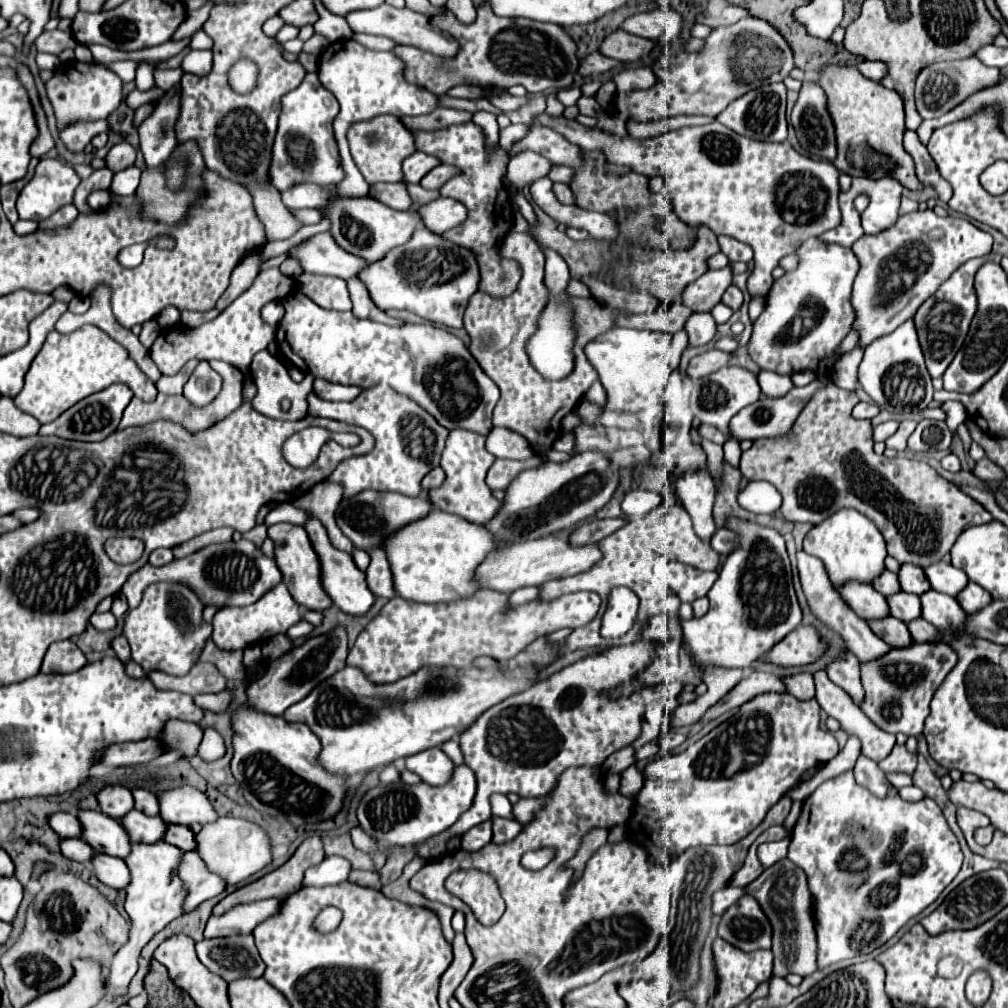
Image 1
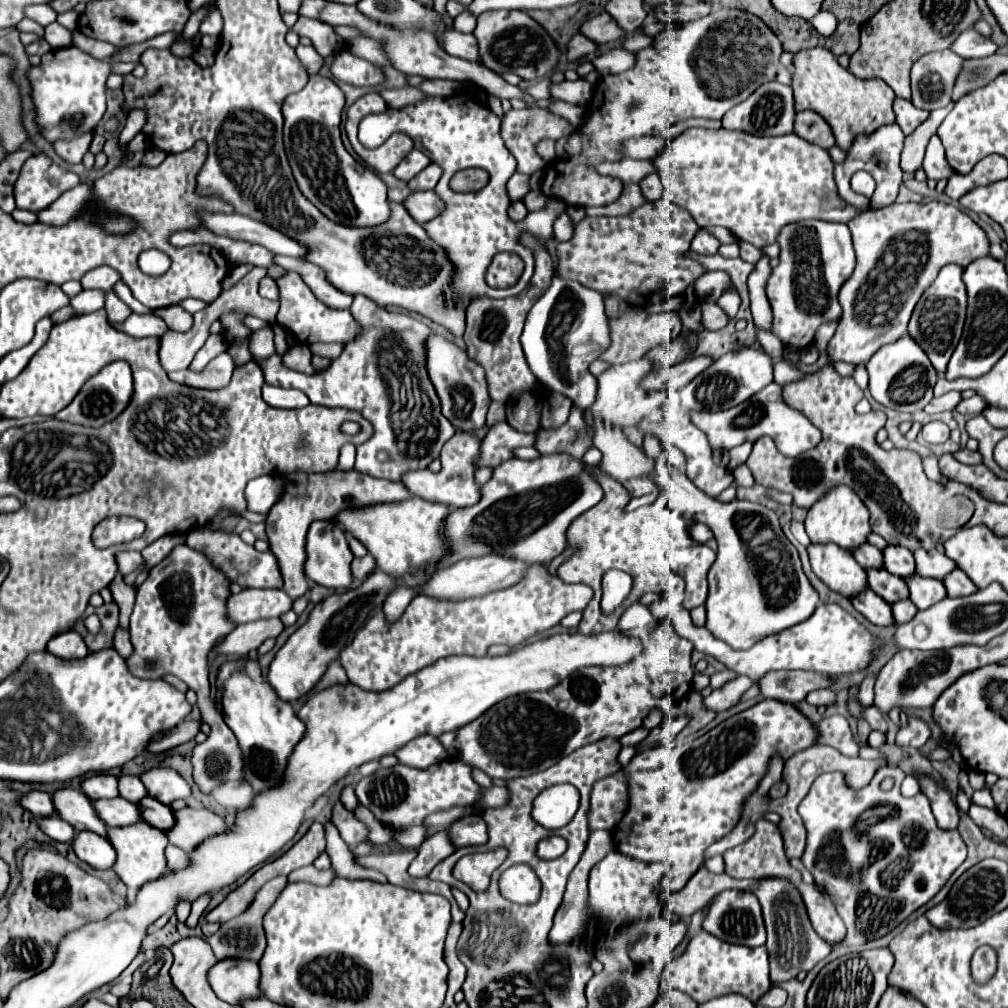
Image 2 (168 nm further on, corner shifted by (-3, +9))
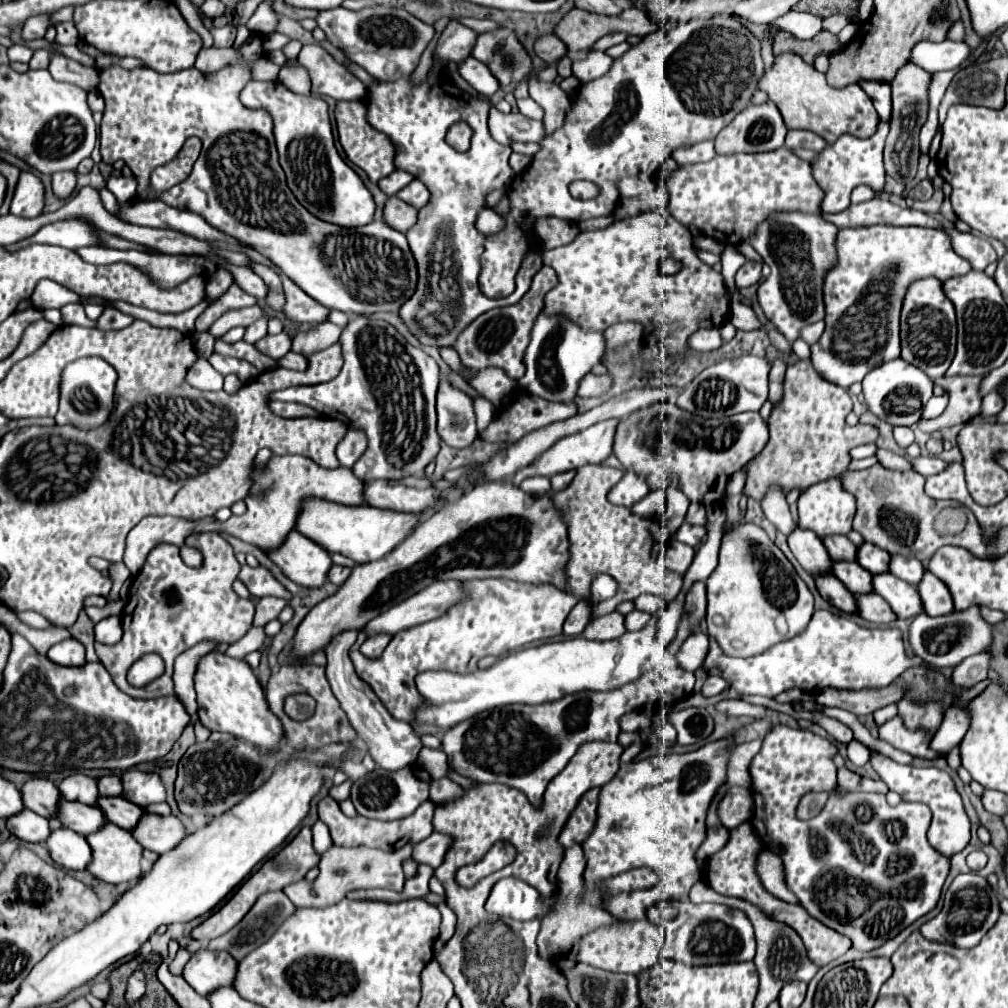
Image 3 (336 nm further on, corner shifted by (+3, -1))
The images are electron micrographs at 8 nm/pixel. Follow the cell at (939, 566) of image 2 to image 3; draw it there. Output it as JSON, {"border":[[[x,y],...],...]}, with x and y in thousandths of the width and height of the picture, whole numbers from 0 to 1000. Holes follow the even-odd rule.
{"border":[[[884,551],[884,557],[882,557],[882,566],[904,578],[904,580],[910,580],[916,572],[916,561],[910,557],[910,555],[900,555],[900,553],[894,553],[894,551]]]}

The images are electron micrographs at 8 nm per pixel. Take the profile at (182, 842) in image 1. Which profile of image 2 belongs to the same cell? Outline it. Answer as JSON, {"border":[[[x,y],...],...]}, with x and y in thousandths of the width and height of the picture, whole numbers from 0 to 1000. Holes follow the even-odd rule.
{"border":[[[144,791],[142,795],[136,797],[136,801],[138,801],[142,813],[160,824],[166,824],[166,822],[170,822],[170,818],[174,818],[174,809],[168,799],[162,799],[150,791]]]}

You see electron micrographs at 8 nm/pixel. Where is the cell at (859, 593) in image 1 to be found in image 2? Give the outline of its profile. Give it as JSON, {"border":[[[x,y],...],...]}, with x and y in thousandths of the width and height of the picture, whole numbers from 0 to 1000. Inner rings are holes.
{"border":[[[803,541],[803,555],[807,568],[828,588],[846,594],[860,580],[860,566],[844,553],[842,547],[830,541]]]}

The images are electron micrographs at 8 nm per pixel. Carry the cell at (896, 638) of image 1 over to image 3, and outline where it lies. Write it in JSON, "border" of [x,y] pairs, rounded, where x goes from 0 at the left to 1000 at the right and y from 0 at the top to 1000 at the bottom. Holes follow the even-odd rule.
{"border":[[[818,570],[818,574],[809,574],[809,580],[818,596],[822,596],[824,600],[828,600],[838,608],[850,608],[844,586],[840,586],[840,582],[828,570]]]}

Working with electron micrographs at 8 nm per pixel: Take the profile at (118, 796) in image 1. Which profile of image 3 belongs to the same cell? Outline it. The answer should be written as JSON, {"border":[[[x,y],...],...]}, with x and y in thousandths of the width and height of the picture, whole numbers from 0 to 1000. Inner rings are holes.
{"border":[[[80,767],[68,769],[57,781],[61,785],[61,791],[64,791],[66,795],[78,795],[78,797],[84,797],[84,799],[96,799],[96,791],[98,791],[96,777],[94,777],[94,773],[90,773],[86,769],[80,769]]]}

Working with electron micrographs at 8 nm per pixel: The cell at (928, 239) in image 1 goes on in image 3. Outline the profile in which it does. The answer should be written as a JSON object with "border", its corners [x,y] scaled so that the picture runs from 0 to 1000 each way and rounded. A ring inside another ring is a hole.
{"border":[[[864,223],[848,227],[832,227],[830,231],[830,261],[822,267],[816,281],[816,299],[818,299],[818,328],[814,336],[805,342],[805,360],[814,374],[842,386],[846,380],[856,378],[856,374],[870,366],[878,358],[892,354],[892,311],[898,287],[904,279],[916,275],[930,275],[938,279],[941,275],[957,273],[963,269],[961,261],[953,257],[945,247],[943,239],[936,229],[914,227],[914,225],[882,225],[882,223]]]}

